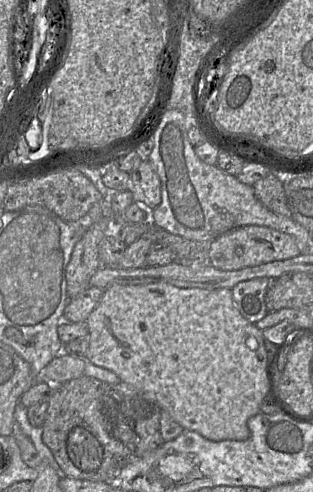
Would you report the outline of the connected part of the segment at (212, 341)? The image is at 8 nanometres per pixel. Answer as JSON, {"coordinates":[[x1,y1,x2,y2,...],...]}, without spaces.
{"coordinates":[[162,281,141,285,114,284,104,290,100,302,85,322,89,331,89,347,85,360,95,366,112,371,121,382,151,395,161,410,168,412,184,430,197,432,211,441,244,441,250,437,247,422,249,418,261,412,260,405,267,396,268,383,265,373,267,351,262,330,242,316,233,301,231,289,180,288]]}

